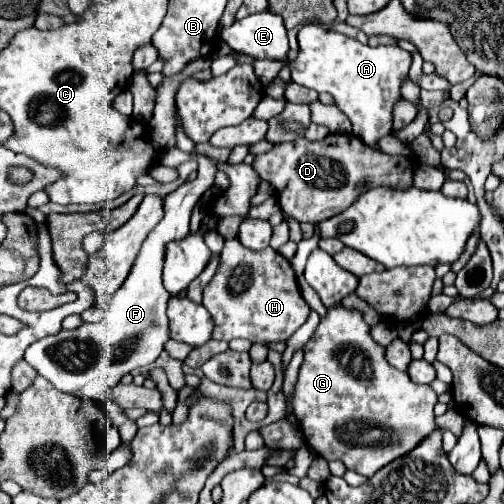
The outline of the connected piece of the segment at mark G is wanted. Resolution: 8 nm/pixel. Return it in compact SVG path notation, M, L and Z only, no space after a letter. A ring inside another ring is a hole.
M341 304L339 308L327 310L327 316L303 350L305 360L293 400L295 416L309 448L325 460L343 462L347 470L365 478L371 478L383 464L411 452L429 434L439 430L433 414L433 406L437 404L433 388L415 384L407 372L391 368L383 356L385 348L371 340L369 328L357 310L345 310ZM355 422L385 426L389 434L381 444L349 444L343 440L343 432L345 426Z

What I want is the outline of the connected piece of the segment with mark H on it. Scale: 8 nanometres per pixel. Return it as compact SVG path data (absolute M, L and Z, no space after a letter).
M237 238L227 240L221 252L221 266L203 290L203 306L209 310L215 330L213 340L245 338L251 342L285 342L309 318L309 306L303 300L295 272L287 258L277 250L247 250Z

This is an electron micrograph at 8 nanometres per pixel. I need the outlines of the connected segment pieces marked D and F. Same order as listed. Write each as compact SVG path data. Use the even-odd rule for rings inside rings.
M329 134L323 140L299 138L295 142L275 144L269 152L255 156L253 170L261 180L275 188L275 196L283 214L297 222L319 224L331 216L337 216L351 206L361 192L355 190L359 180L367 180L371 186L413 186L415 160L409 156L389 156L363 144L353 134Z
M201 156L197 158L199 170L193 182L185 182L163 200L165 216L155 230L143 242L143 248L135 260L131 276L119 292L115 292L105 316L97 324L83 324L77 330L61 330L55 336L47 336L25 350L25 360L47 378L59 392L73 394L89 402L107 404L107 392L119 384L119 380L135 368L153 364L163 352L167 336L167 300L169 292L163 288L163 252L171 240L181 240L189 232L189 220L195 204L215 182L217 160Z

